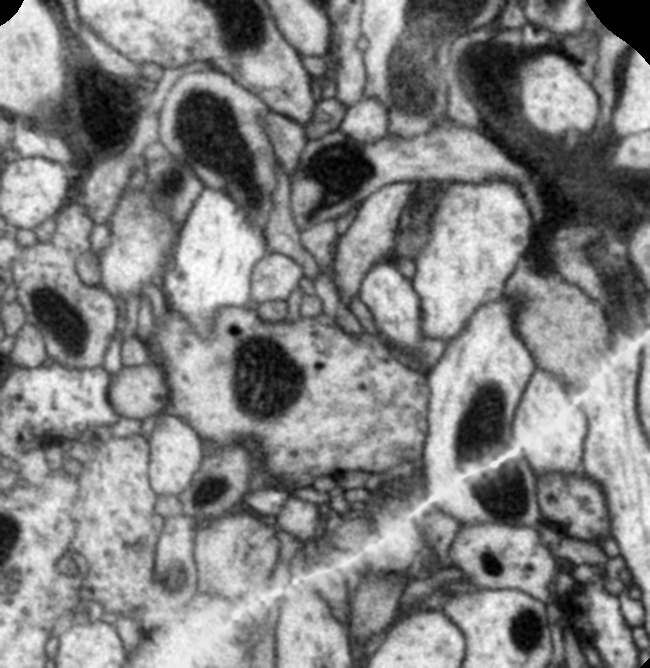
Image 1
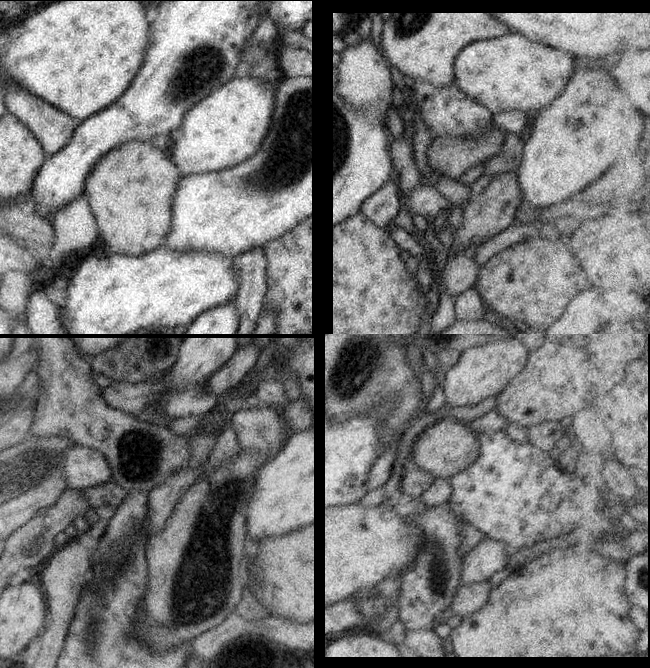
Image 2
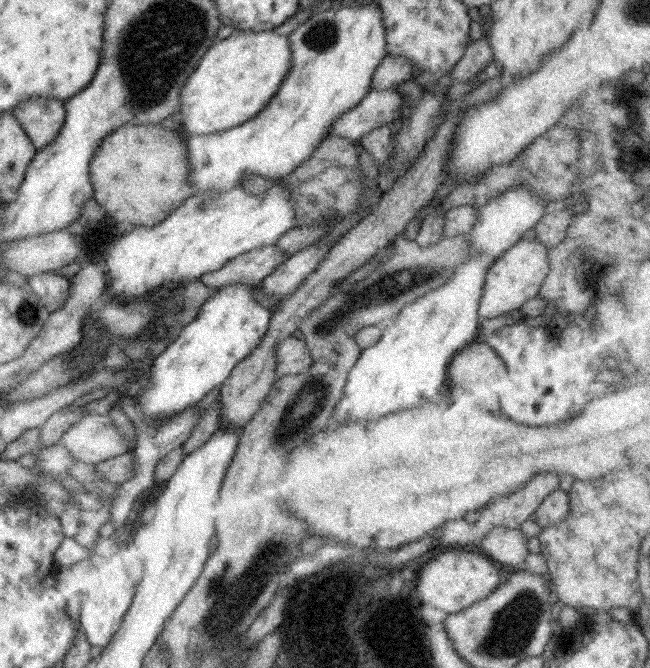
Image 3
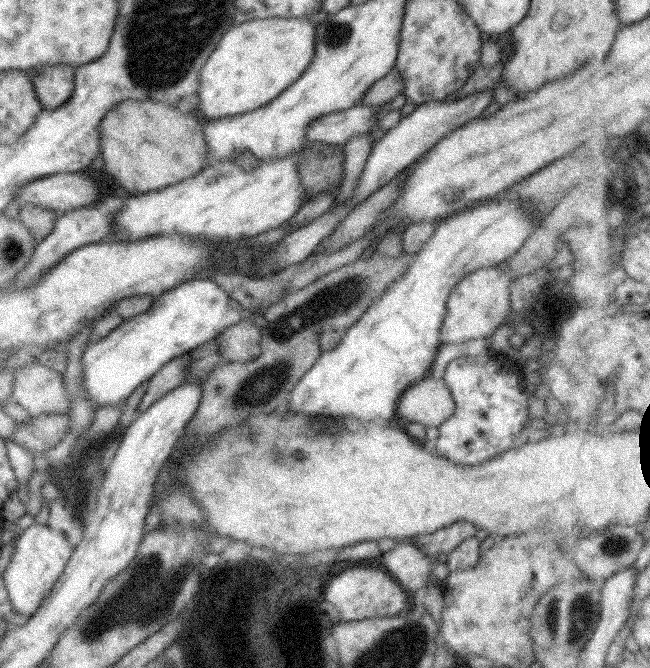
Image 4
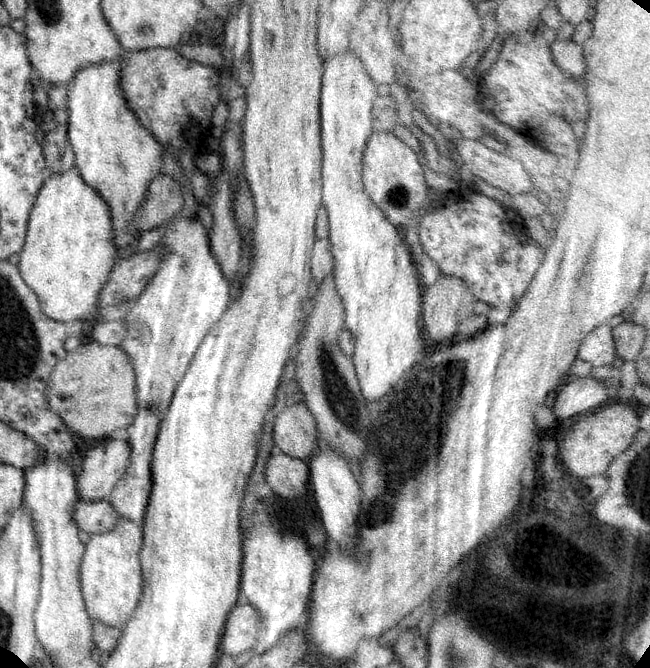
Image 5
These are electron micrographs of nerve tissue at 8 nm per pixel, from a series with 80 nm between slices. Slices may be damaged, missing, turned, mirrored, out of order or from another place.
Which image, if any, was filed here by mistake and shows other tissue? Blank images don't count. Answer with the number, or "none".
none

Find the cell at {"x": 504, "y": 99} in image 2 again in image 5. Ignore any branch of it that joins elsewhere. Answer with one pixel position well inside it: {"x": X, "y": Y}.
{"x": 149, "y": 5}

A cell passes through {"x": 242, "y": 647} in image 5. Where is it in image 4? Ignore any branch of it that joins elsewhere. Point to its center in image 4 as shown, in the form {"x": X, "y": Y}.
{"x": 38, "y": 389}

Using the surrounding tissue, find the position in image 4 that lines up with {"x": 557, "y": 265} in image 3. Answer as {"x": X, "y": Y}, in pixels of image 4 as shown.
{"x": 523, "y": 305}

